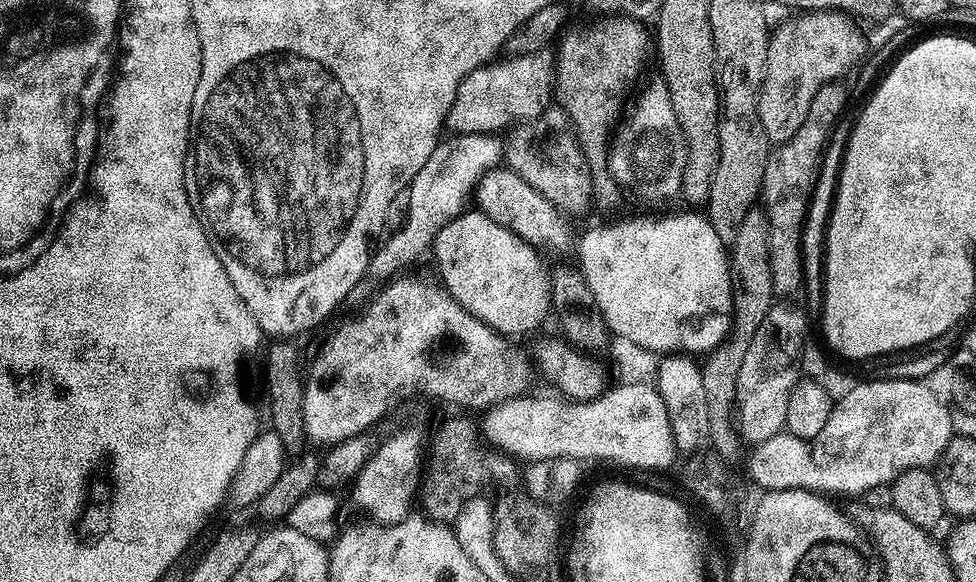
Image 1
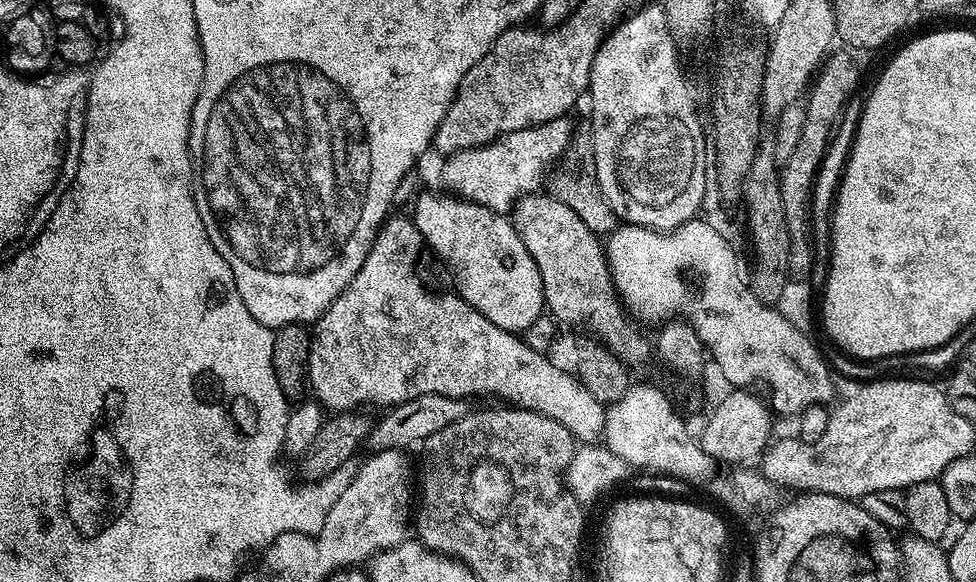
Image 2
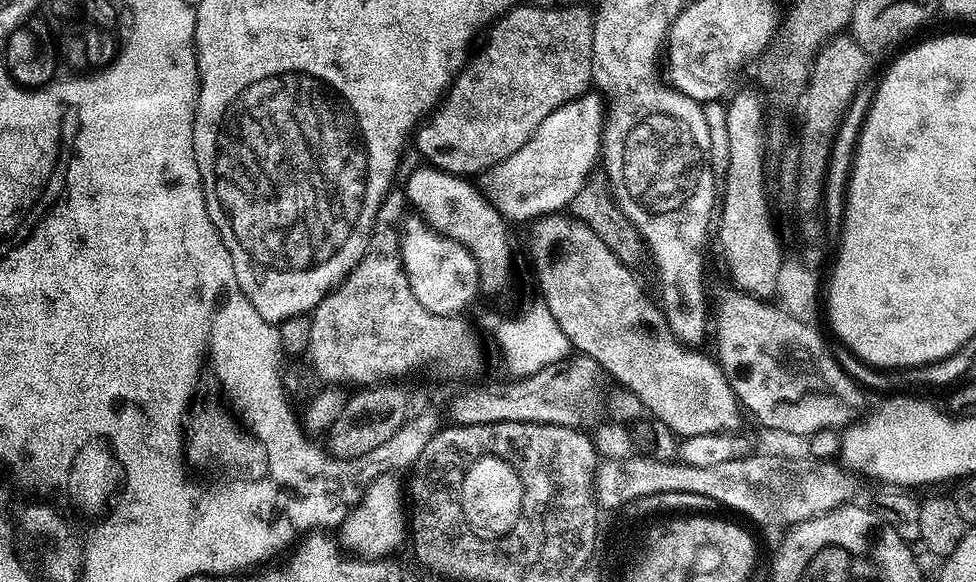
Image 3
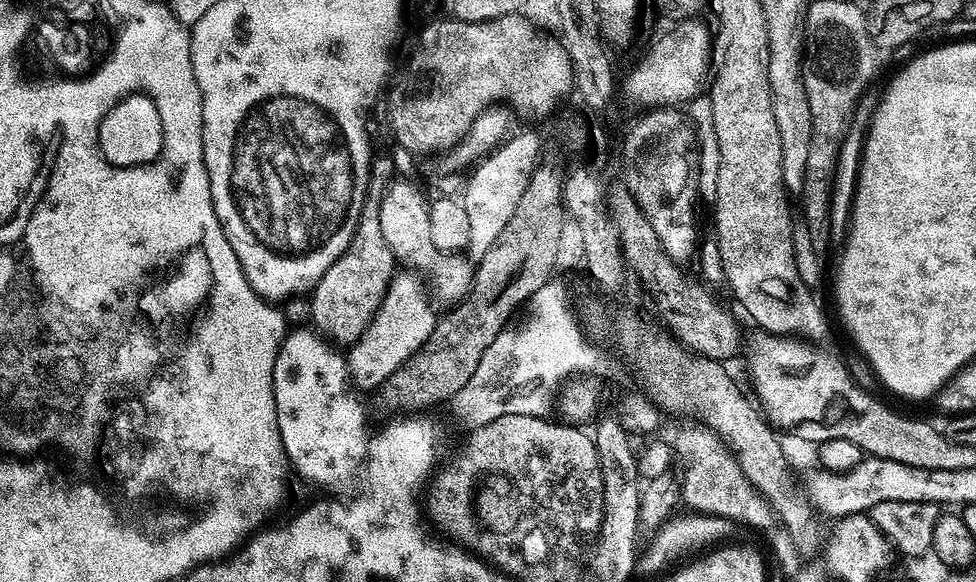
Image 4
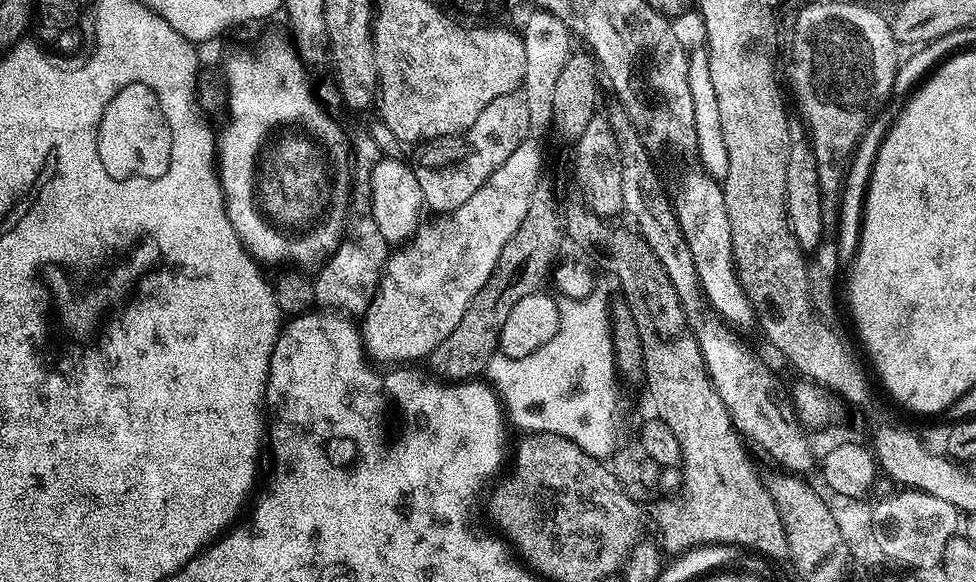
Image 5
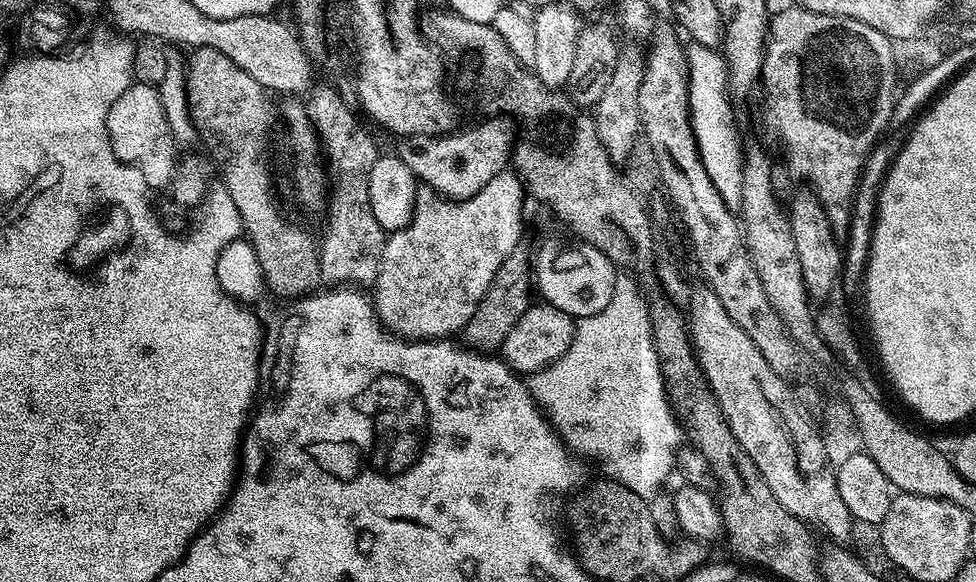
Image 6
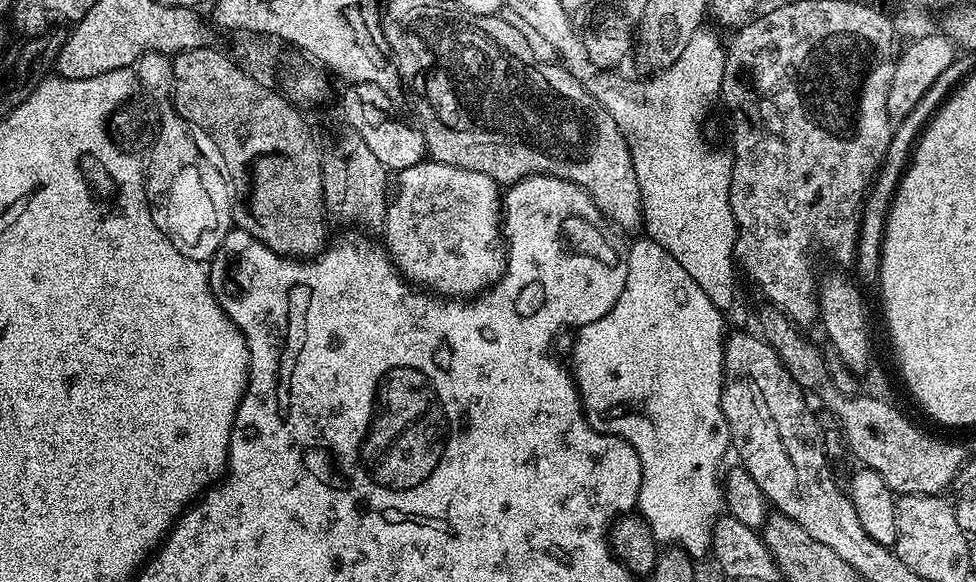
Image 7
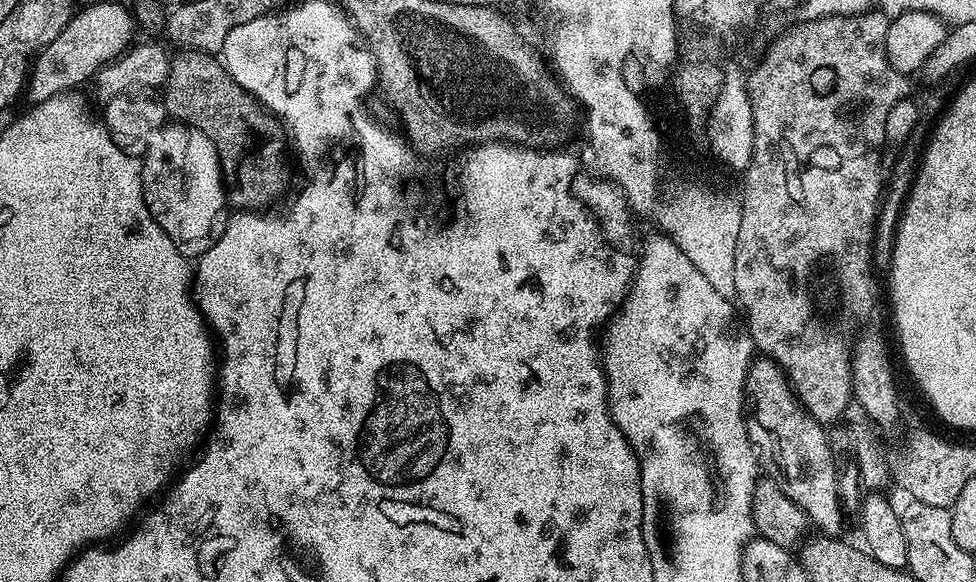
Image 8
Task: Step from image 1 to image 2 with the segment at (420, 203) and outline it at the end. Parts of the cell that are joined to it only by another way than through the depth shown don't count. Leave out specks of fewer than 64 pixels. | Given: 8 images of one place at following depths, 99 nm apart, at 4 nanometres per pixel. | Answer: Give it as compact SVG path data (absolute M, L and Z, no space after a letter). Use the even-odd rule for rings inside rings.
M564 118L551 120L521 132L511 132L492 144L483 144L481 148L456 152L447 157L443 161L444 169L440 172L445 186L449 188L446 188L447 191L460 197L462 201L472 201L503 214L511 213L522 197L541 191L540 179L544 175L547 177L553 171L552 163L556 159L557 163L567 153L574 132L568 122Z

